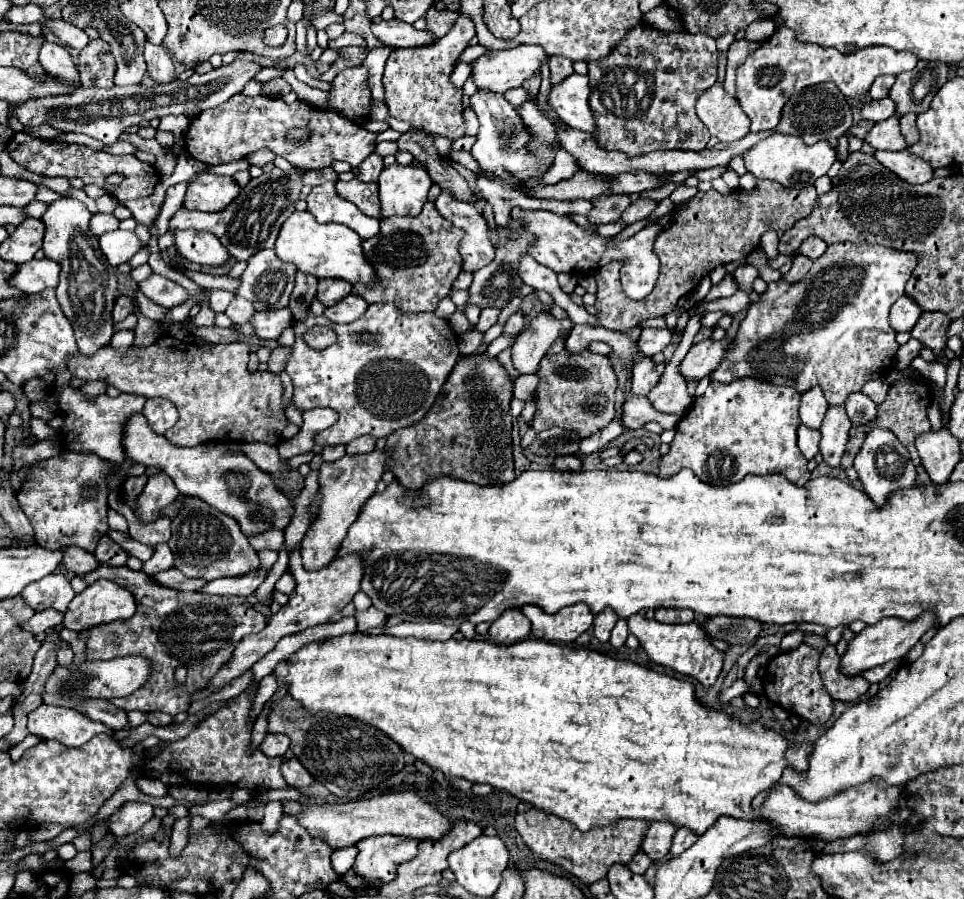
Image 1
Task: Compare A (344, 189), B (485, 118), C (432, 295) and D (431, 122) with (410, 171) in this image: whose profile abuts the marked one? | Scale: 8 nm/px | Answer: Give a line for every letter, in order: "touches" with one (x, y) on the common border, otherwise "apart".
A: touches (378, 199)
B: apart
C: touches (405, 215)
D: apart

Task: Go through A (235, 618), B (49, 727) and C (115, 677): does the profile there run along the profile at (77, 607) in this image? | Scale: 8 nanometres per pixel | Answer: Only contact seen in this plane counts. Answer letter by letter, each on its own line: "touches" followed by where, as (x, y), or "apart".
A: touches (123, 588)
B: apart
C: apart

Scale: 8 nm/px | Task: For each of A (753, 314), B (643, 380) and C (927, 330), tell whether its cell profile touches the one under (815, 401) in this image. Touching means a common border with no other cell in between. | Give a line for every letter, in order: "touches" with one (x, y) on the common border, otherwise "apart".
A: touches (821, 390)
B: apart
C: apart

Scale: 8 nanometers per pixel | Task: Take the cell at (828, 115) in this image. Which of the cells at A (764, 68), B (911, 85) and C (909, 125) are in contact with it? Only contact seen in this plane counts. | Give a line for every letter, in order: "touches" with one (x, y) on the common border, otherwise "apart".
A: touches (804, 88)
B: apart
C: apart

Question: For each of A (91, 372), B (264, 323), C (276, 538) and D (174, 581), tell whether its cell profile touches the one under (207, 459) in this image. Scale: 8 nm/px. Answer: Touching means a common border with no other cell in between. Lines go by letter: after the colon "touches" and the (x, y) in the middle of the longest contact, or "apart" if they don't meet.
A: touches (195, 445)
B: apart
C: touches (266, 530)
D: apart

